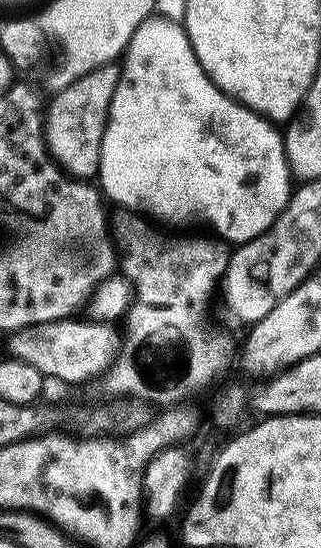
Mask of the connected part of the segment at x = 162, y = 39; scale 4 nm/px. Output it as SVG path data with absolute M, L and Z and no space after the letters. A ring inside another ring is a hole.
M160 16L146 18L144 24L134 32L133 38L129 41L129 46L125 49L120 67L119 84L115 88L115 96L111 100L109 119L103 132L101 159L97 169L99 179L101 178L99 186L104 197L110 203L118 202L119 205L125 206L121 208L126 211L148 216L154 223L164 224L169 228L177 228L173 226L210 226L214 230L210 231L218 239L229 244L249 242L252 238L267 233L275 224L277 217L283 212L283 208L289 203L295 189L295 182L289 169L289 161L285 155L285 140L282 131L270 119L264 118L262 114L257 114L248 106L237 101L236 98L230 98L228 94L224 94L209 79L209 73L199 64L184 25L180 23L171 22Z

